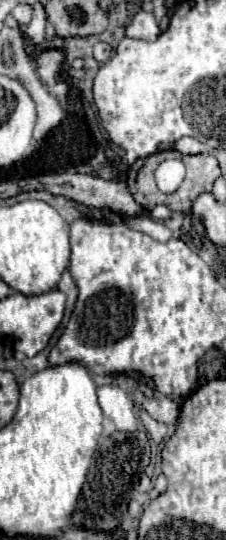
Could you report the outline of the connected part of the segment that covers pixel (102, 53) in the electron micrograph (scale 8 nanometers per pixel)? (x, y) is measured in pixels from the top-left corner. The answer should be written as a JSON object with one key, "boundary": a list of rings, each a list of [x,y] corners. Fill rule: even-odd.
{"boundary":[[[98,42],[96,46],[94,46],[94,58],[98,60],[98,62],[106,62],[110,56],[112,56],[112,46],[108,44],[108,42]]]}

